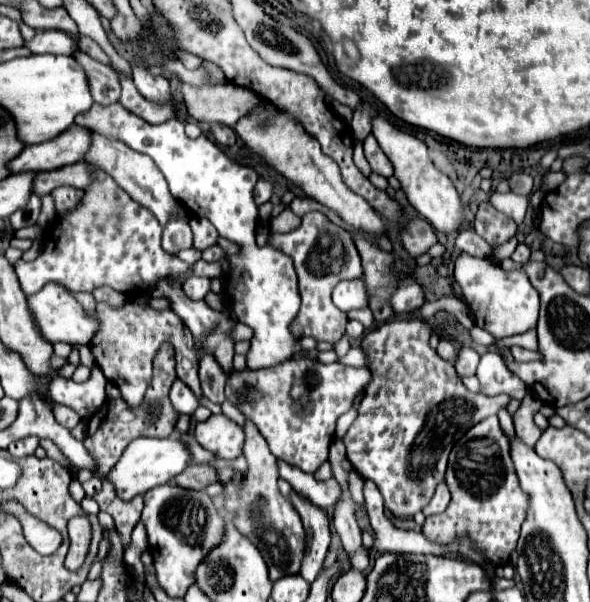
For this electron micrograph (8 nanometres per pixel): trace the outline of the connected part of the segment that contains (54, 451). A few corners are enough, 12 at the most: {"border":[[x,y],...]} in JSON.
{"border":[[42,439],[40,445],[46,449],[48,457],[68,469],[72,477],[76,471],[70,461],[64,457],[58,447],[48,439]]}

